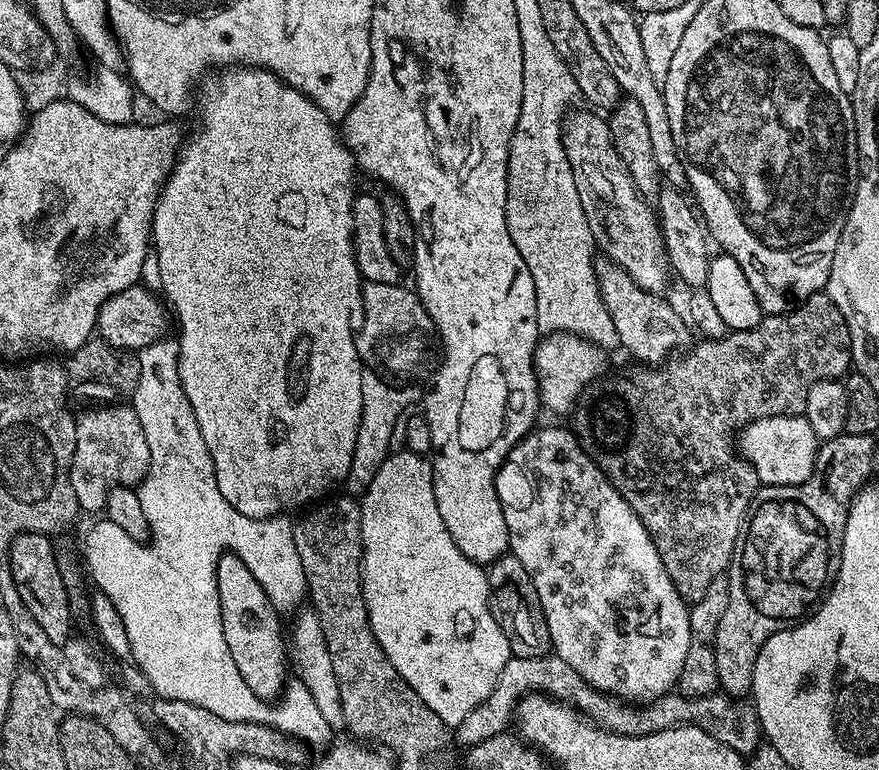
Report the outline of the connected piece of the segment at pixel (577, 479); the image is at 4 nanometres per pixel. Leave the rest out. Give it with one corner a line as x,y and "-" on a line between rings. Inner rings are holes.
533,427
527,436
522,437
517,444
508,451
508,457
496,471
496,493
498,502
502,506
502,518
506,518
508,531
508,547
511,555
522,562
526,574
534,582
534,590
538,594
538,604
542,606
542,614
546,618
546,628
550,630
552,639
551,651
562,662
566,662
573,670
578,670
590,686
607,692
609,696
619,696
629,702
647,702
665,696
673,691
680,683
682,662
686,662
686,650
690,650
690,611
689,605
678,594
674,582
670,582
670,574
666,574
666,566
662,566
662,558
658,558
658,550
638,514
630,510
626,498
618,494
618,490
606,478
604,471
593,462
584,452
575,431
568,428
540,428

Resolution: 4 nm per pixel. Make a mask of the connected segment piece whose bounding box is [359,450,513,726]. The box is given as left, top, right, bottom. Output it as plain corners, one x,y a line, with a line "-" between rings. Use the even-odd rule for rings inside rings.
396,450
389,455
388,460
379,467
374,481
364,492
359,501
360,521
362,522
362,546
364,553
360,559
360,577
362,578
362,594
366,602
368,611
368,621
371,629
374,630
376,648
380,648
380,656
388,660
388,666
394,666
399,673
403,675
404,681
412,687
426,702
426,706
433,710
442,722
449,726
455,726
474,710
486,698
490,698
490,690
498,682
498,674
502,674
502,666
511,660
513,655
510,648
510,642
506,638
504,628
499,619
494,615
493,605
490,603
488,594
488,573
479,564
475,564
466,554
454,546
454,538
450,538
450,530
446,530
446,522
442,522
442,514
438,514
438,502
434,502
434,486
432,485
432,465
425,457
417,452
407,450

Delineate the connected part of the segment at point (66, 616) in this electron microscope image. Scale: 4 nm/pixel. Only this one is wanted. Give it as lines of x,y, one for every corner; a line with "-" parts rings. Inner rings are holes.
19,532
12,539
8,561
10,570
14,574
14,586
18,586
18,594
22,594
22,602
26,602
26,610
30,610
30,615
36,619
38,626
42,626
50,642
63,646
74,635
72,629
74,613
56,561
58,548
52,543
54,543
53,537
44,536
40,532

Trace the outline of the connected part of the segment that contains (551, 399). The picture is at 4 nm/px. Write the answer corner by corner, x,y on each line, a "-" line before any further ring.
553,332
545,335
536,345
534,369
536,386
540,392
540,403
552,412
571,413
576,401
589,384
601,379
608,360
605,349
592,344
580,336
571,336
568,332

